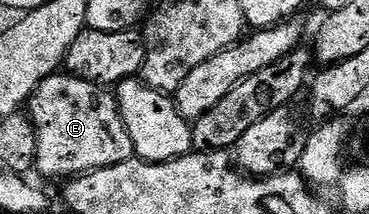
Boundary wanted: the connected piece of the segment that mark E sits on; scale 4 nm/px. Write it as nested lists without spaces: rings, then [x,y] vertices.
[[[57,71],[32,92],[32,100],[26,106],[27,116],[36,129],[35,172],[44,177],[64,177],[71,179],[95,169],[114,167],[136,157],[136,148],[126,131],[126,123],[120,114],[115,96],[105,86],[95,85],[81,77],[73,77],[64,71]]]

